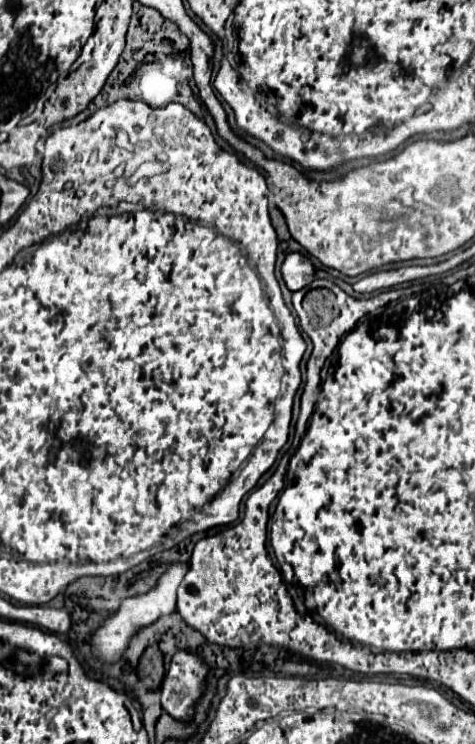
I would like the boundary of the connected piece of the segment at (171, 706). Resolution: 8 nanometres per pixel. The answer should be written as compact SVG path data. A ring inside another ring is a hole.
M179 651L173 655L169 671L161 685L161 705L163 709L175 717L187 721L193 711L189 711L201 695L205 687L207 667L203 667L201 659L193 653Z

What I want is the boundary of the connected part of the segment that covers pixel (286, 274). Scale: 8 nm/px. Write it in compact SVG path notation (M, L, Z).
M289 253L281 265L281 273L291 291L305 289L315 279L315 269L311 261L301 253Z

